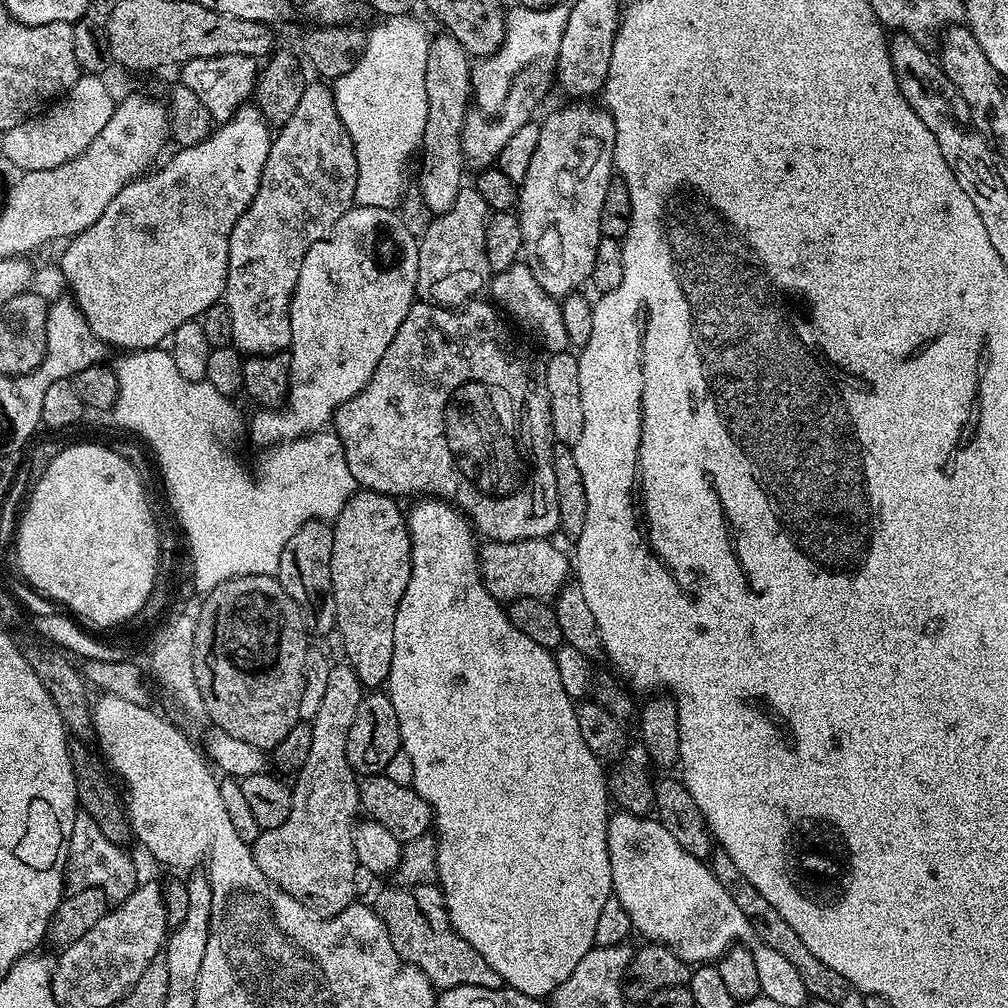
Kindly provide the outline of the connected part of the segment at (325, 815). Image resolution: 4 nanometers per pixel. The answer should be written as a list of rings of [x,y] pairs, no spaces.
[[[347,663],[333,665],[328,674],[326,691],[319,703],[316,715],[310,720],[312,737],[310,738],[310,758],[302,765],[295,777],[296,784],[291,785],[292,809],[282,822],[282,826],[261,831],[256,842],[251,845],[252,856],[256,864],[278,885],[278,887],[298,898],[318,916],[337,916],[357,899],[358,885],[354,878],[356,855],[354,854],[354,821],[360,808],[360,785],[357,773],[353,772],[346,758],[346,738],[350,738],[350,726],[354,726],[354,713],[358,702],[366,694],[363,684]]]

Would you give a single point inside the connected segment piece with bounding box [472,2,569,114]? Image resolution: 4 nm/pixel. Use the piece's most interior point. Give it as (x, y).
(530, 34)

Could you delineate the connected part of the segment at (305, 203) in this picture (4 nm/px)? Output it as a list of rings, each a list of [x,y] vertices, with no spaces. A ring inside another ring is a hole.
[[[312,86],[312,92],[308,92],[308,96],[302,96],[302,100],[298,103],[290,120],[280,126],[275,135],[273,135],[270,154],[264,163],[258,190],[254,194],[250,206],[242,214],[242,218],[238,218],[238,222],[230,234],[230,246],[228,247],[228,277],[226,278],[226,286],[224,287],[222,300],[223,303],[228,305],[230,319],[233,323],[232,344],[235,345],[241,353],[247,354],[248,356],[265,356],[266,354],[283,352],[291,345],[292,335],[290,334],[290,314],[288,313],[288,308],[292,304],[292,295],[298,286],[298,274],[302,270],[302,262],[306,258],[310,246],[314,246],[314,242],[325,240],[326,237],[332,233],[332,227],[338,222],[338,218],[342,218],[342,214],[346,214],[354,207],[357,182],[358,162],[354,154],[354,146],[352,145],[352,139],[346,130],[346,126],[341,122],[340,115],[336,113],[336,102],[333,101],[328,104],[328,96],[320,96],[320,92],[316,92],[316,88]]]

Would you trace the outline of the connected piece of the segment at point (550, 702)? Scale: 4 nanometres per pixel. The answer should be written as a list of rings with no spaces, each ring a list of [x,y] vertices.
[[[420,498],[413,504],[416,505],[412,509],[409,507],[406,512],[408,532],[412,536],[412,577],[406,586],[406,594],[402,594],[402,602],[398,606],[398,614],[394,618],[394,658],[390,662],[386,695],[390,698],[390,702],[394,702],[394,714],[398,714],[403,755],[405,757],[408,755],[408,760],[412,763],[411,787],[415,788],[416,793],[432,807],[434,832],[438,837],[436,842],[438,887],[444,894],[444,905],[454,930],[458,934],[462,934],[462,938],[466,938],[466,942],[470,942],[470,946],[474,946],[474,950],[478,950],[478,954],[482,954],[482,958],[486,958],[486,962],[490,962],[490,966],[494,966],[494,970],[504,980],[505,985],[527,996],[548,998],[551,997],[552,991],[555,988],[562,986],[562,982],[566,982],[566,978],[570,978],[570,974],[574,974],[574,966],[578,966],[578,962],[582,962],[582,958],[586,958],[586,954],[595,945],[594,929],[598,927],[598,918],[602,915],[602,906],[606,906],[606,902],[613,899],[610,854],[607,850],[607,826],[610,817],[610,809],[608,810],[608,804],[610,808],[610,784],[606,779],[606,768],[601,759],[591,752],[589,746],[586,746],[585,739],[582,738],[581,731],[578,730],[578,721],[575,718],[577,705],[566,694],[566,680],[565,677],[560,677],[560,668],[556,665],[555,658],[552,657],[555,655],[549,649],[543,648],[538,642],[531,641],[526,634],[522,634],[522,631],[516,629],[511,624],[505,605],[501,601],[495,600],[486,590],[486,586],[480,581],[478,543],[476,544],[478,536],[472,527],[471,520],[455,504],[449,504],[447,500]]]

